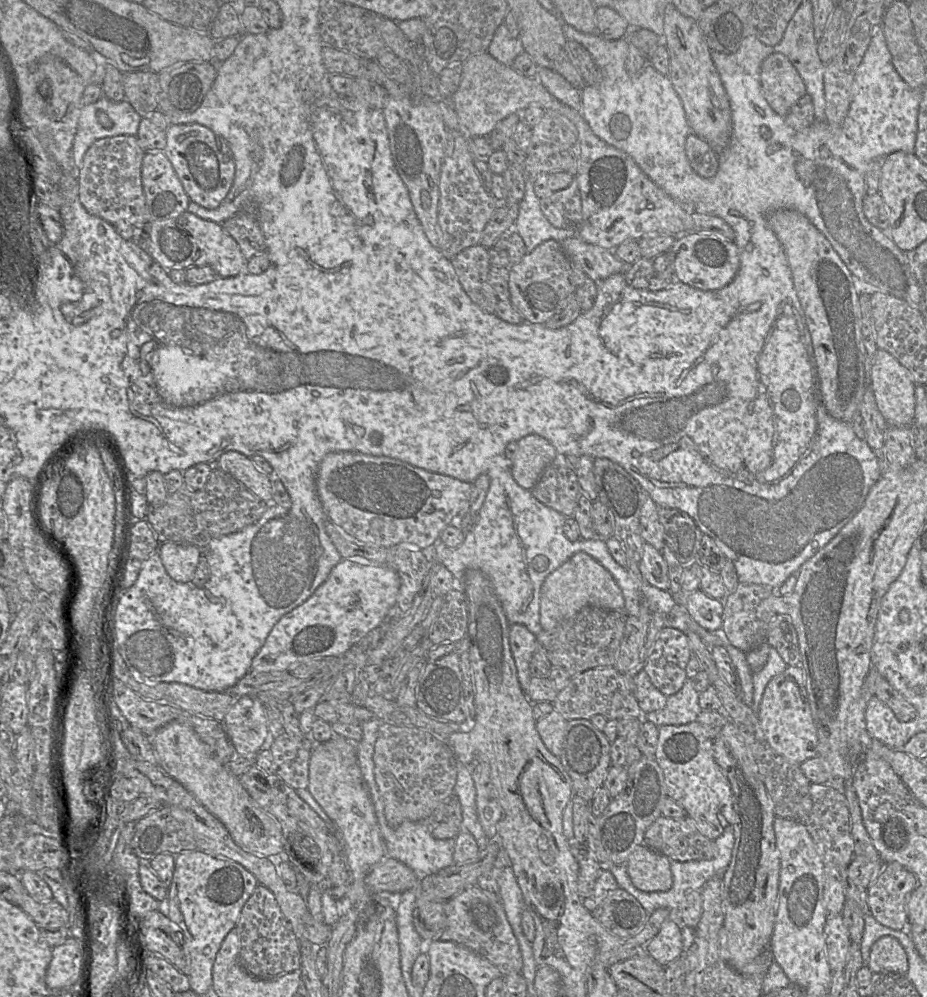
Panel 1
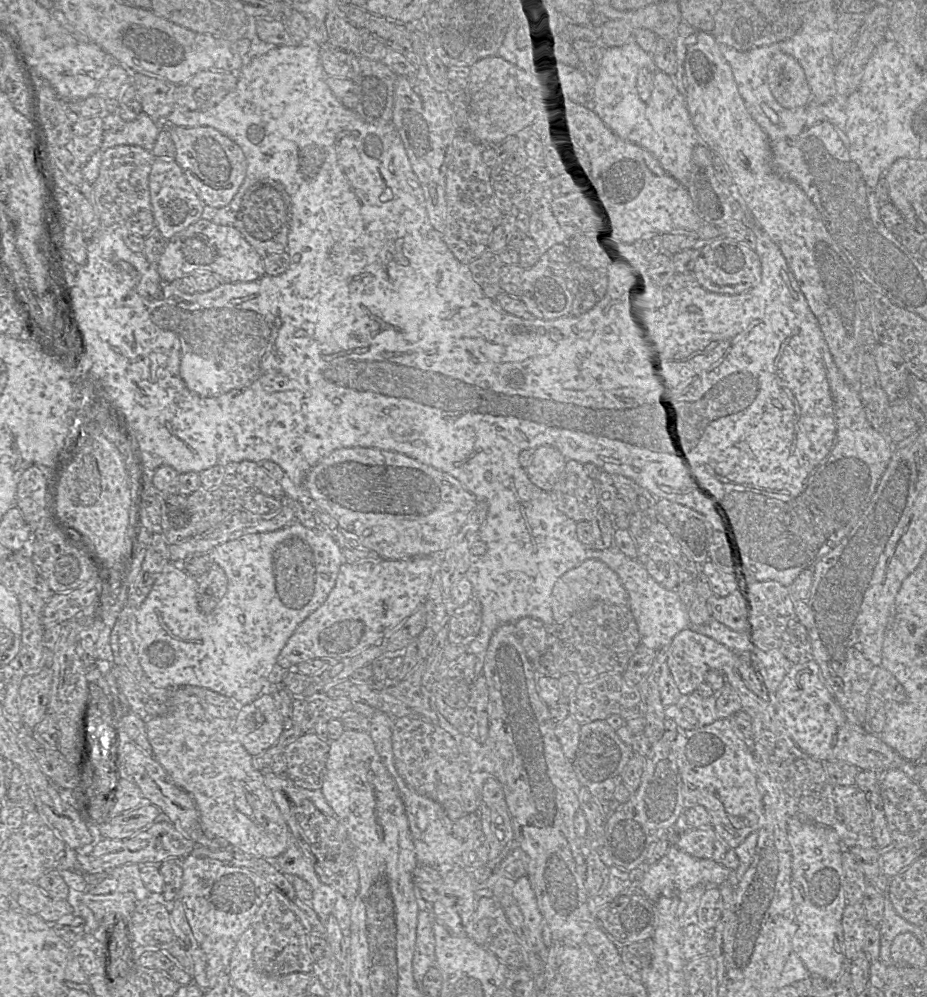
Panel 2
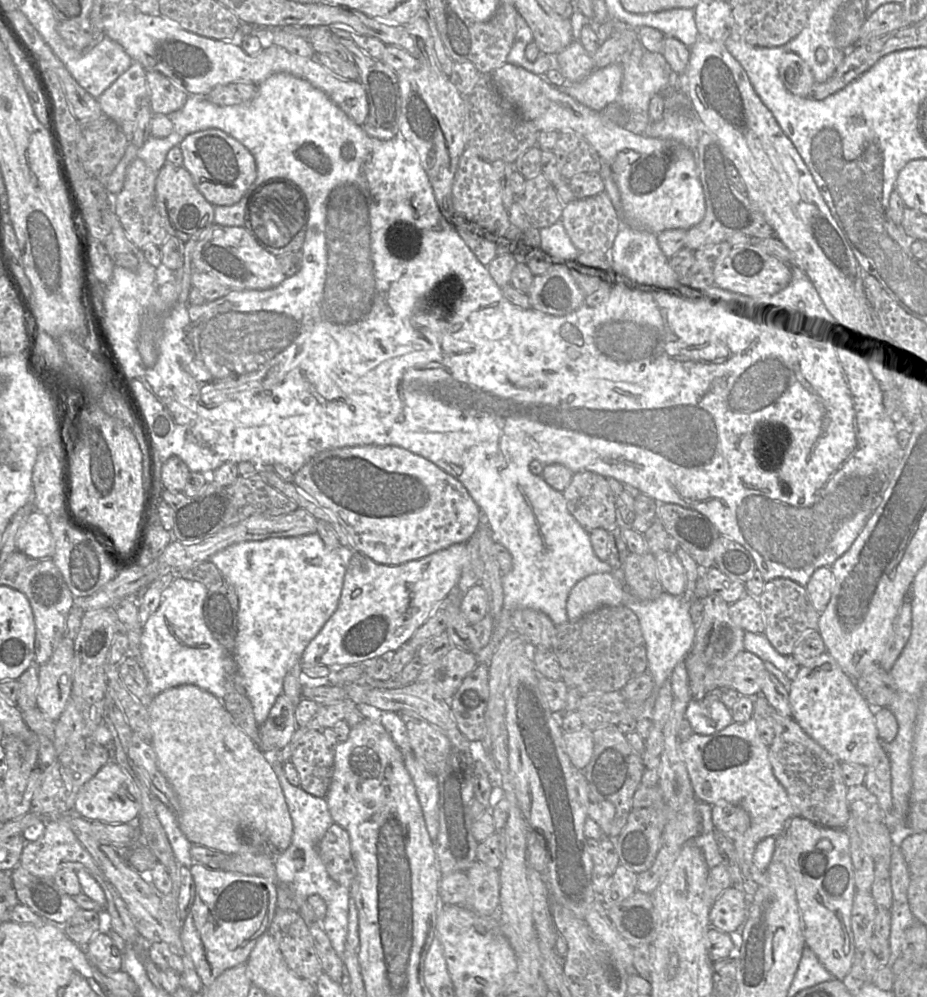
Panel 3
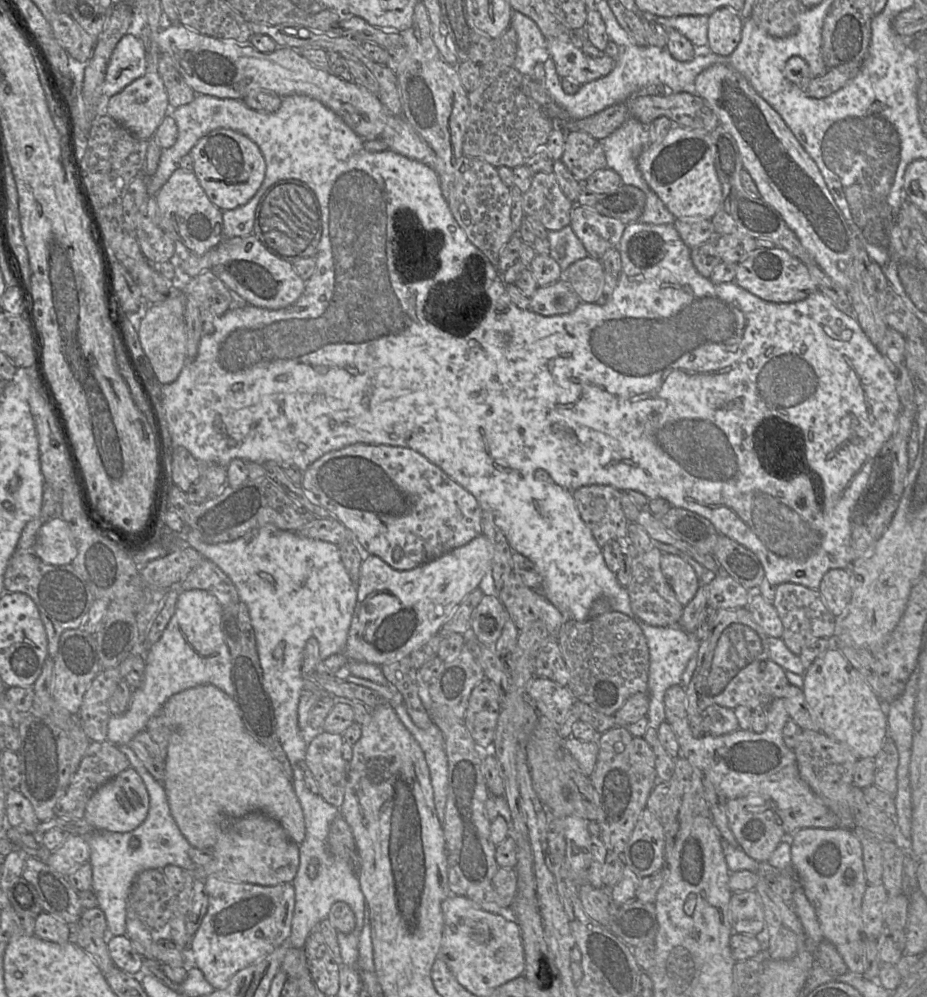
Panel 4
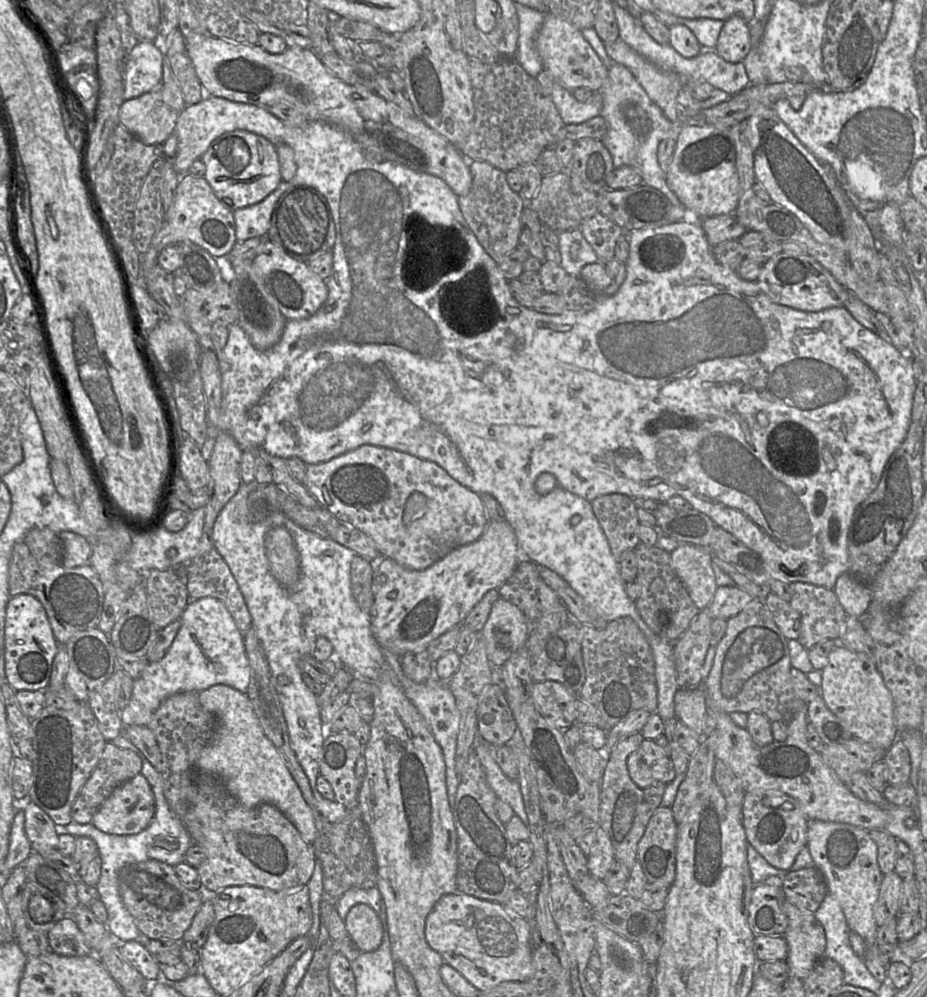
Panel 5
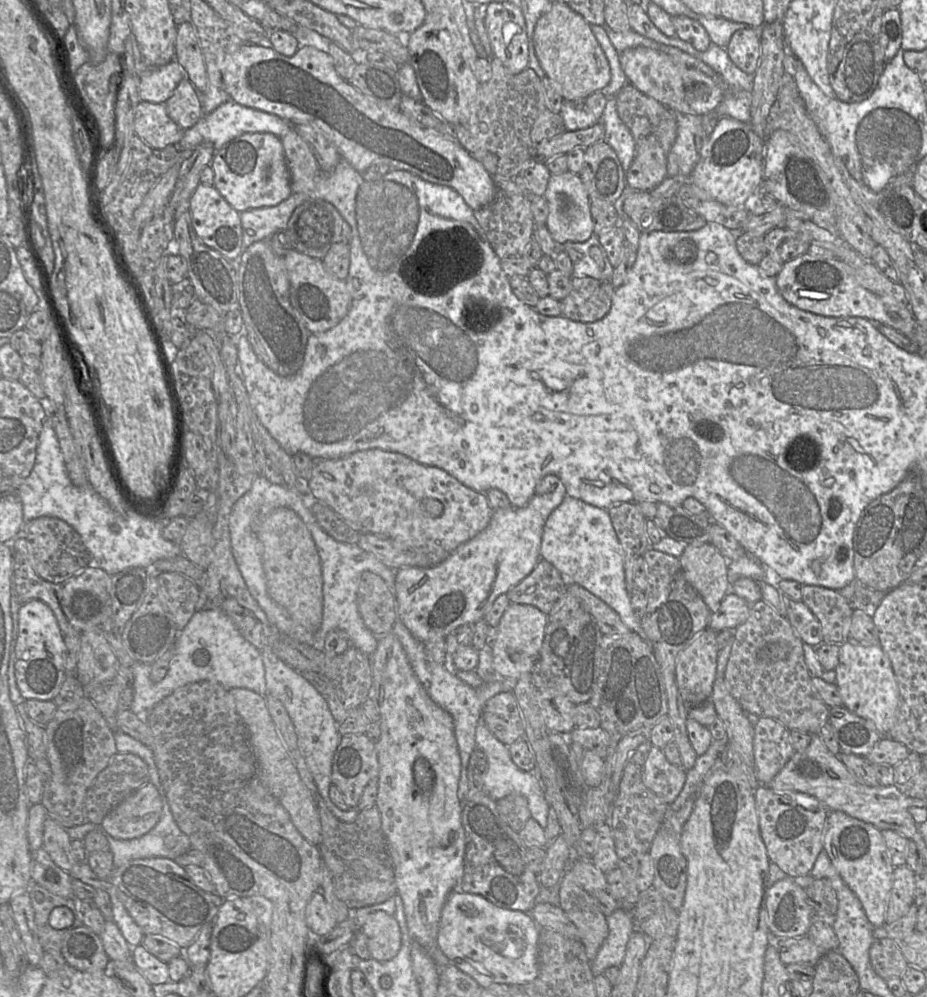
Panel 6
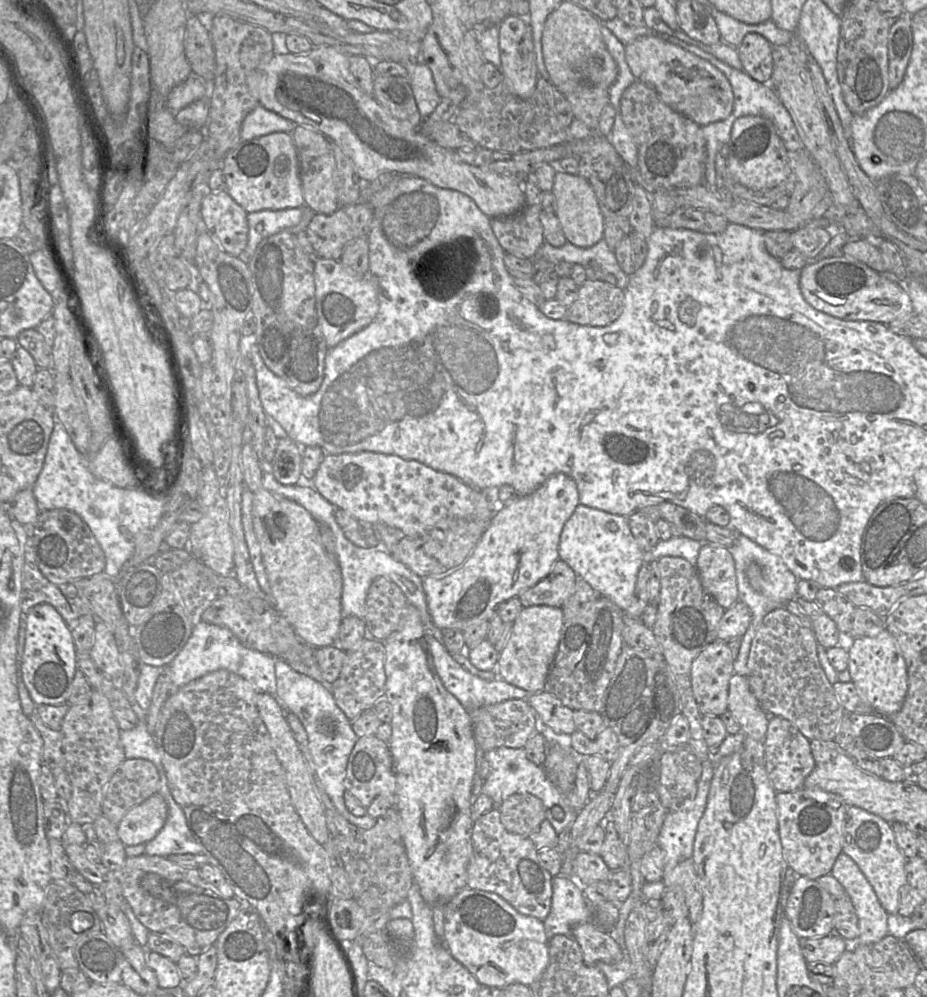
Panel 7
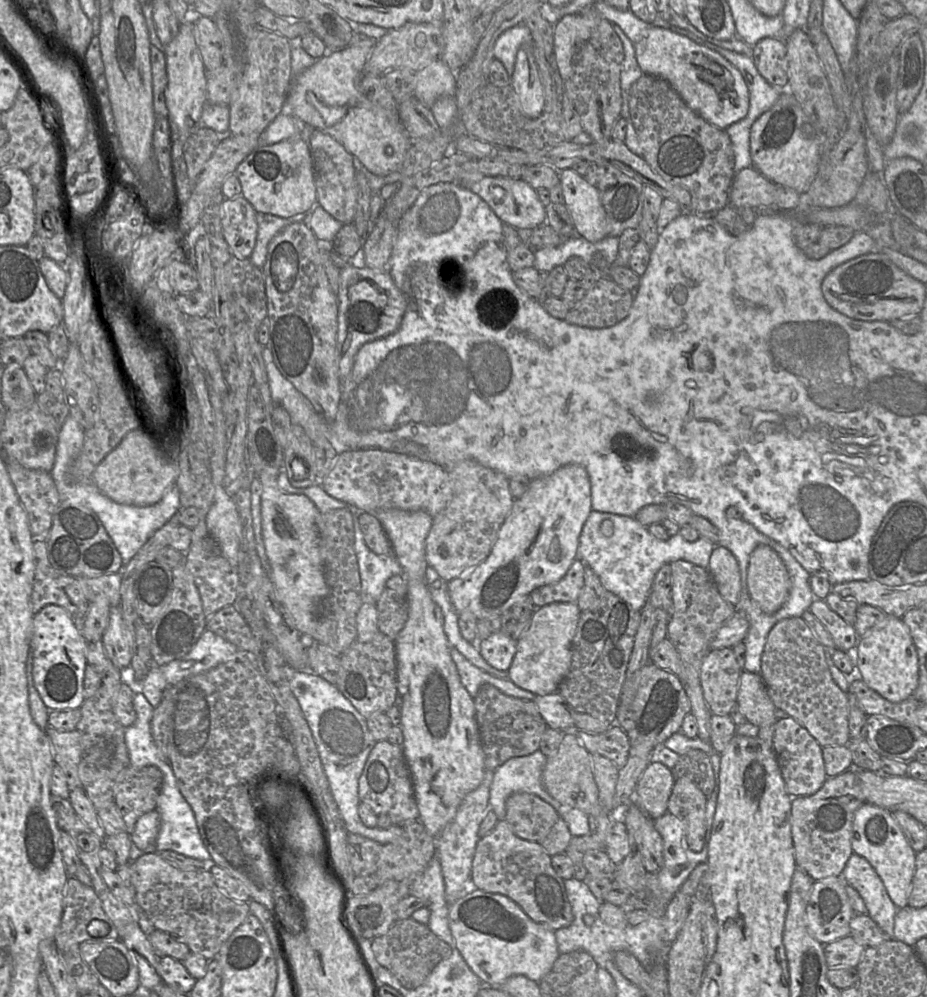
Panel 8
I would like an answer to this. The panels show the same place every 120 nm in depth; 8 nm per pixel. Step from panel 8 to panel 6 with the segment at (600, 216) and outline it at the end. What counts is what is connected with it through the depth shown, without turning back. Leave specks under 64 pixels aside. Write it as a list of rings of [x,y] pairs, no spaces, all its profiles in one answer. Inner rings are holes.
[[[568,171],[551,175],[544,196],[549,206],[545,225],[558,244],[585,242],[591,238],[594,234],[594,222],[590,211],[591,198],[578,174]]]

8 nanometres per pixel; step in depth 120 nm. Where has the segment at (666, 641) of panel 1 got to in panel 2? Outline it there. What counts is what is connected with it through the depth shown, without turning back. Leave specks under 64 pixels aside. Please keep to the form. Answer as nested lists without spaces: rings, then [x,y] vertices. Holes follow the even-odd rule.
[[[690,628],[680,631],[669,645],[670,654],[667,667],[682,695],[696,692],[698,686],[705,681],[708,671],[714,670],[721,674],[733,673],[737,654],[715,640],[701,635]]]

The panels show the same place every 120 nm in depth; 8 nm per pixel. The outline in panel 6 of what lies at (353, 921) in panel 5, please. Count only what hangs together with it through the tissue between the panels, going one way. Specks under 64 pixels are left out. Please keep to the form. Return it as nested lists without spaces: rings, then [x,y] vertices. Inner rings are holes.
[[[384,911],[372,912],[367,915],[359,930],[367,938],[372,959],[391,960],[401,948],[401,930],[394,915],[389,915]]]

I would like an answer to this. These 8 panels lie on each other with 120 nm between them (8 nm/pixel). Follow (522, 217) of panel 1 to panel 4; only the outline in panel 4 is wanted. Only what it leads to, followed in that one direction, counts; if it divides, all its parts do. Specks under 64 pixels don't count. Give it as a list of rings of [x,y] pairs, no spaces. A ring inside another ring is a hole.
[[[570,225],[558,231],[548,231],[547,240],[550,244],[550,256],[559,264],[562,277],[563,272],[572,263],[589,256],[583,243]]]

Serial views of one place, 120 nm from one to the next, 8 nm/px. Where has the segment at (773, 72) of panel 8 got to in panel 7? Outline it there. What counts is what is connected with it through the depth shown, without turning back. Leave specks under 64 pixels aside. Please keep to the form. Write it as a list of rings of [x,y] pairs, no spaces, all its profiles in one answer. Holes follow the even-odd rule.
[[[748,33],[736,50],[743,70],[752,79],[769,84],[773,72],[773,46],[763,36]]]

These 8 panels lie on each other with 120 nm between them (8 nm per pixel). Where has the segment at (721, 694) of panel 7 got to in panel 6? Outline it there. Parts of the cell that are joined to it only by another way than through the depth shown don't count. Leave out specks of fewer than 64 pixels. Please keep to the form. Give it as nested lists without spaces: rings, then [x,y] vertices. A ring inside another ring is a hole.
[[[707,628],[677,655],[675,680],[679,695],[688,706],[710,699],[716,679],[718,653],[716,632]]]

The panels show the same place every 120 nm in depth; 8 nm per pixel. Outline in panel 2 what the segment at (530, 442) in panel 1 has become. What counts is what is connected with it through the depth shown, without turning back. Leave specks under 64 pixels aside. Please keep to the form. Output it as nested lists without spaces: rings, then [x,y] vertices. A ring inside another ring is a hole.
[[[549,445],[536,447],[531,464],[526,469],[530,481],[546,492],[550,492],[557,482],[567,462],[567,458]]]

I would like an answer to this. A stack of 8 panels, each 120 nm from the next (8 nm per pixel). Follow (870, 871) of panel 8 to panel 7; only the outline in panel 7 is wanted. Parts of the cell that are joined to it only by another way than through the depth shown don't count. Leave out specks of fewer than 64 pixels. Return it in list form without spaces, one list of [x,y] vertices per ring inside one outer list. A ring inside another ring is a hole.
[[[841,853],[830,873],[845,889],[858,917],[860,934],[851,948],[870,945],[888,935],[888,913],[880,904],[877,895],[857,864]]]

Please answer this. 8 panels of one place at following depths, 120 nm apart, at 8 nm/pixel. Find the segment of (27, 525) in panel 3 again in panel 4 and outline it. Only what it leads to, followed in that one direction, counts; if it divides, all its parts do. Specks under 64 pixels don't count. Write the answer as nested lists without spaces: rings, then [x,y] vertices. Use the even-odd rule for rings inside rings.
[[[51,518],[39,529],[33,553],[51,565],[70,565],[78,548],[68,524],[62,518]]]

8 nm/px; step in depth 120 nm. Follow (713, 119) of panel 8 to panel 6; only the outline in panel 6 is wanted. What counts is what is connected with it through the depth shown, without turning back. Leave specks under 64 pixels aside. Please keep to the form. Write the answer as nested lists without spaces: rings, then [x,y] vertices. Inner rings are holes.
[[[646,47],[630,48],[620,53],[620,62],[628,83],[675,113],[706,116],[712,113],[724,98],[722,87],[712,78],[657,50]]]

